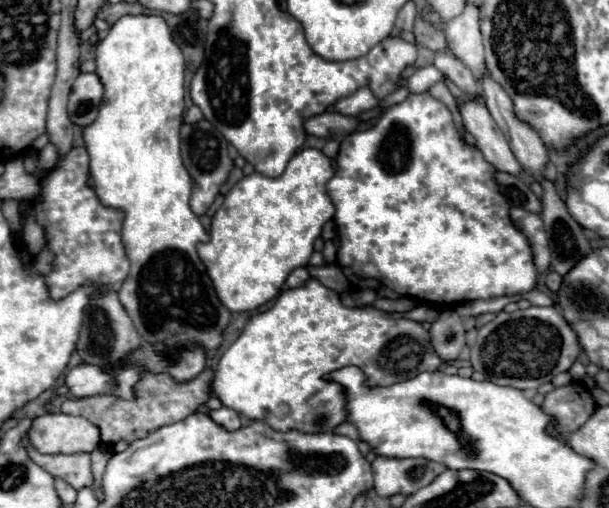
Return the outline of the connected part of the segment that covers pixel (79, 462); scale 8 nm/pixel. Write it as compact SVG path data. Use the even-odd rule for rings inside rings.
M25 440L25 446L29 452L29 458L35 464L39 464L41 468L45 468L47 472L51 472L51 476L63 478L75 490L85 488L85 486L93 486L95 478L93 478L93 472L89 468L89 454L87 452L79 452L79 454L71 454L71 456L39 454L27 440Z

